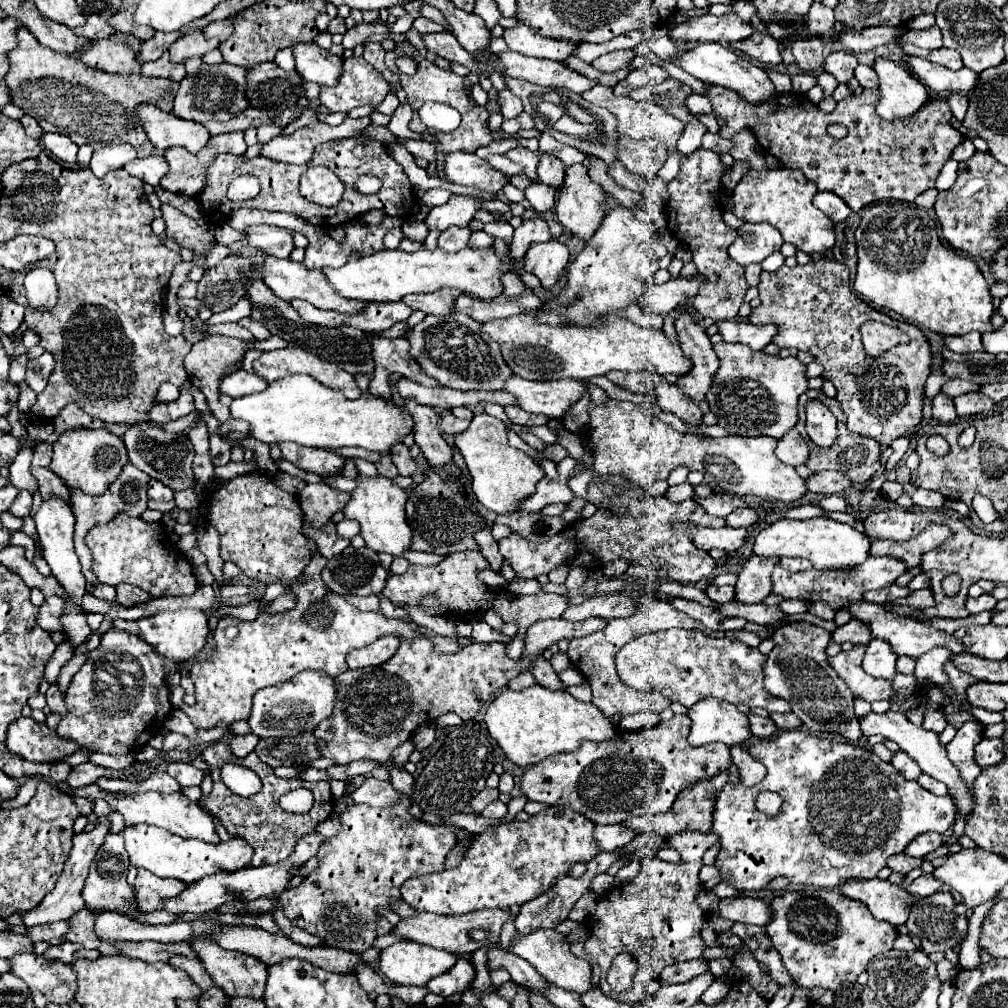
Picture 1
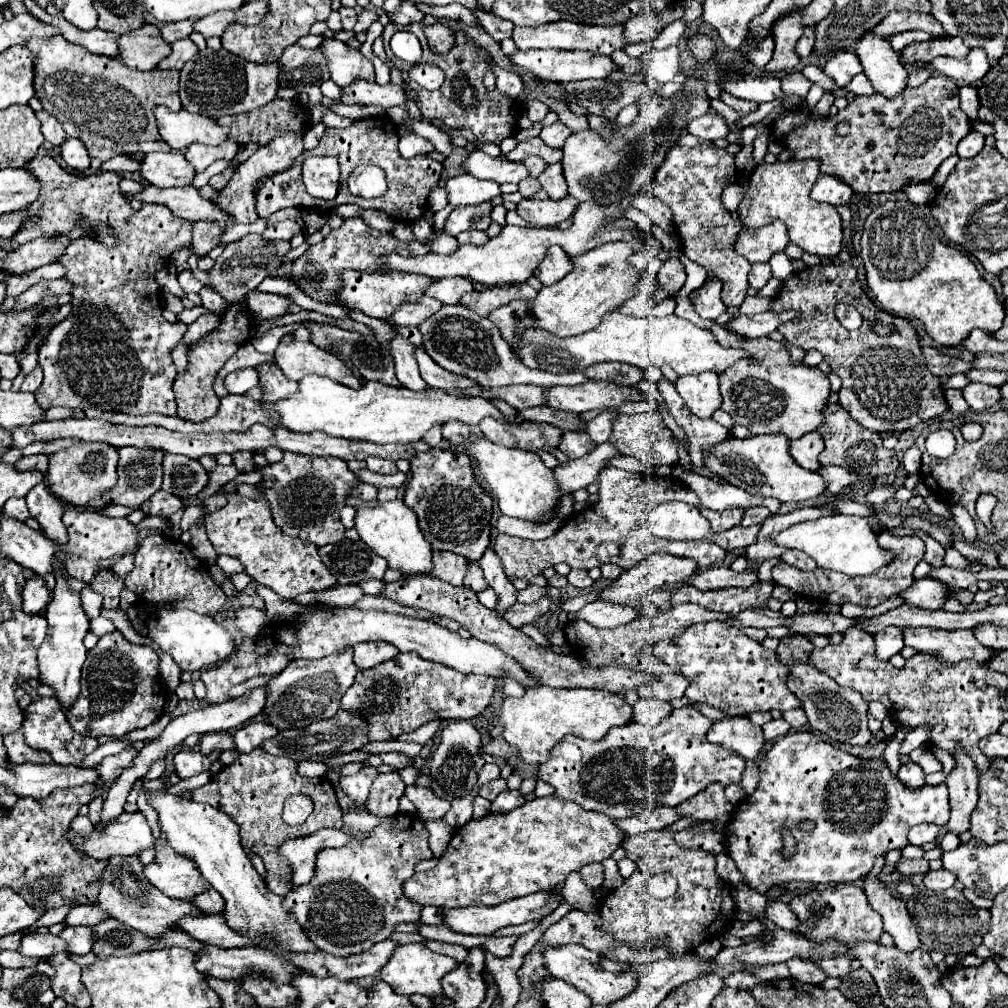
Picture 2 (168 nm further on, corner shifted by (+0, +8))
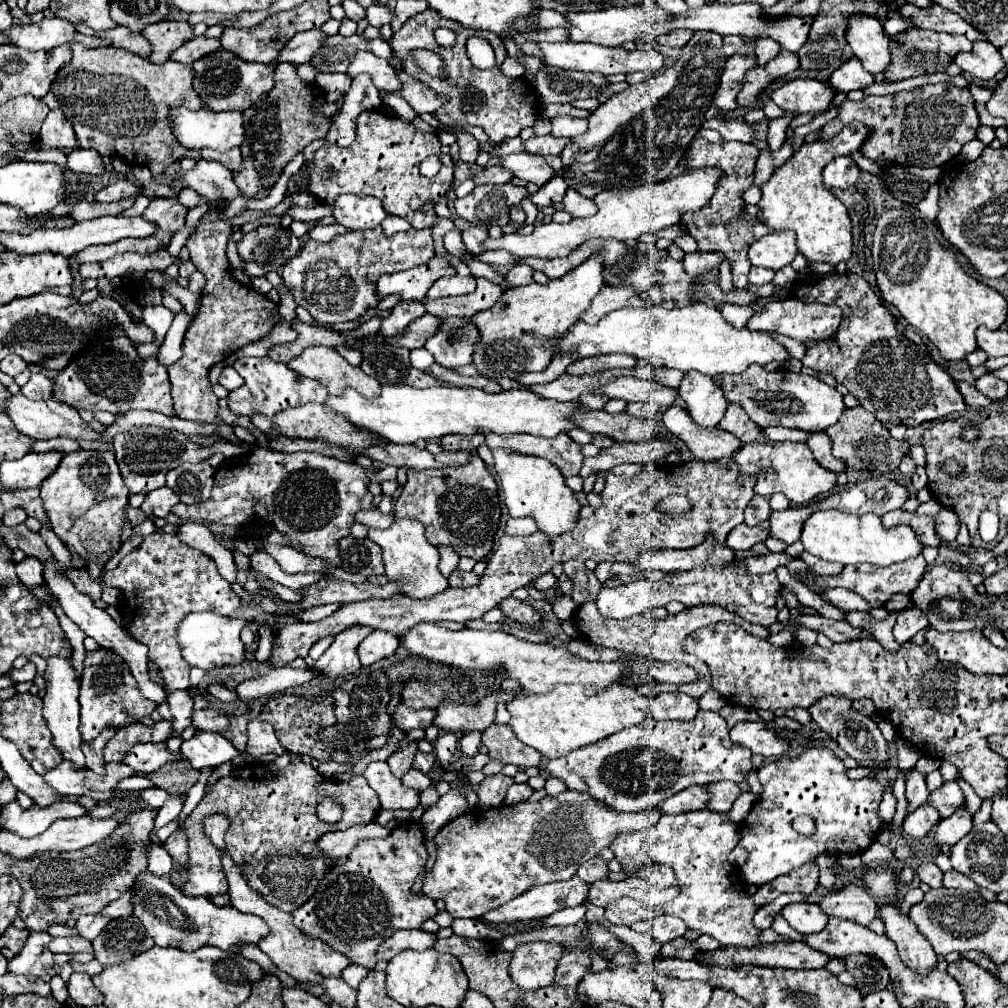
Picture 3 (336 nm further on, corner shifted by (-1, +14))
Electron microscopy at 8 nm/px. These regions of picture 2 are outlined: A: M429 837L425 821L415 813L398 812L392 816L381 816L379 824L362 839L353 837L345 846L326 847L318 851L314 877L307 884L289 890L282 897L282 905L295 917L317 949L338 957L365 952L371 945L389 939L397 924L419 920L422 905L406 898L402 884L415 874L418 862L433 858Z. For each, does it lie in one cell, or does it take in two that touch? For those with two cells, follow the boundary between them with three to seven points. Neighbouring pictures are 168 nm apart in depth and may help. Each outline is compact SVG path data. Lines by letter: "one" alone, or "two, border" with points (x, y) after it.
A: one

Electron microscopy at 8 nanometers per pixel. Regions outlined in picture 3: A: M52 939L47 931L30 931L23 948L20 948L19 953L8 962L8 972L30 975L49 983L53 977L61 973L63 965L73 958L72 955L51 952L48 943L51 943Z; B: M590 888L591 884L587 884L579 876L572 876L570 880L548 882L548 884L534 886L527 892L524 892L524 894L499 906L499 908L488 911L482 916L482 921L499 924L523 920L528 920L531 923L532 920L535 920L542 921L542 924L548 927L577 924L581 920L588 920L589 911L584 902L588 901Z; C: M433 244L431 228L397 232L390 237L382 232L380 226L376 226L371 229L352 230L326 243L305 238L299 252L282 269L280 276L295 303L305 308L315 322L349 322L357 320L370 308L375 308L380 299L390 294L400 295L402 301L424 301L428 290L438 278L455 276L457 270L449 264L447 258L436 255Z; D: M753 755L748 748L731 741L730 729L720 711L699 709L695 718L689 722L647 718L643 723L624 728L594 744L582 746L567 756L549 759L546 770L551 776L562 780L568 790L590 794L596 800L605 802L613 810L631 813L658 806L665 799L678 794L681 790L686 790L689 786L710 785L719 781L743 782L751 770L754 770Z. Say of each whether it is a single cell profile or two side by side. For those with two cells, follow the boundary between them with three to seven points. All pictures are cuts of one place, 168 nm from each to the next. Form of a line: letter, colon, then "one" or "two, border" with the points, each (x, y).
A: one
B: two, border (583, 903), (550, 913), (542, 921)
C: two, border (435, 255), (422, 264), (383, 273), (375, 281), (375, 292), (380, 298)
D: one

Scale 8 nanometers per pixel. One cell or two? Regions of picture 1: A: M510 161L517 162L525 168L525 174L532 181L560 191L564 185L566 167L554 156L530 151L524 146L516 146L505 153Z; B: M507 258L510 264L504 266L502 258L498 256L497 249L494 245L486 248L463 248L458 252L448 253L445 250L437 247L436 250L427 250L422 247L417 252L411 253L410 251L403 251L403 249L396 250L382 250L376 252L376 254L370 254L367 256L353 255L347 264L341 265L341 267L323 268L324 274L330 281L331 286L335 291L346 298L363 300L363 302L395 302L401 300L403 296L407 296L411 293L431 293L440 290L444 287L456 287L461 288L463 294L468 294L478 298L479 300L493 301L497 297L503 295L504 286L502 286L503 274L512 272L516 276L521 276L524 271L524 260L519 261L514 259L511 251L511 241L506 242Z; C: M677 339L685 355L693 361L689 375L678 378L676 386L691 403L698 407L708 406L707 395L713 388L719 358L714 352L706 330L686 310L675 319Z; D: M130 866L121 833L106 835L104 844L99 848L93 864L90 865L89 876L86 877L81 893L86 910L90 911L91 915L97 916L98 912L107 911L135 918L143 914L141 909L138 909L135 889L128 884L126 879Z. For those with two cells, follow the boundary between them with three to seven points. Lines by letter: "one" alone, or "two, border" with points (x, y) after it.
A: two, border (541, 153), (536, 166), (537, 180)
B: one
C: one
D: one

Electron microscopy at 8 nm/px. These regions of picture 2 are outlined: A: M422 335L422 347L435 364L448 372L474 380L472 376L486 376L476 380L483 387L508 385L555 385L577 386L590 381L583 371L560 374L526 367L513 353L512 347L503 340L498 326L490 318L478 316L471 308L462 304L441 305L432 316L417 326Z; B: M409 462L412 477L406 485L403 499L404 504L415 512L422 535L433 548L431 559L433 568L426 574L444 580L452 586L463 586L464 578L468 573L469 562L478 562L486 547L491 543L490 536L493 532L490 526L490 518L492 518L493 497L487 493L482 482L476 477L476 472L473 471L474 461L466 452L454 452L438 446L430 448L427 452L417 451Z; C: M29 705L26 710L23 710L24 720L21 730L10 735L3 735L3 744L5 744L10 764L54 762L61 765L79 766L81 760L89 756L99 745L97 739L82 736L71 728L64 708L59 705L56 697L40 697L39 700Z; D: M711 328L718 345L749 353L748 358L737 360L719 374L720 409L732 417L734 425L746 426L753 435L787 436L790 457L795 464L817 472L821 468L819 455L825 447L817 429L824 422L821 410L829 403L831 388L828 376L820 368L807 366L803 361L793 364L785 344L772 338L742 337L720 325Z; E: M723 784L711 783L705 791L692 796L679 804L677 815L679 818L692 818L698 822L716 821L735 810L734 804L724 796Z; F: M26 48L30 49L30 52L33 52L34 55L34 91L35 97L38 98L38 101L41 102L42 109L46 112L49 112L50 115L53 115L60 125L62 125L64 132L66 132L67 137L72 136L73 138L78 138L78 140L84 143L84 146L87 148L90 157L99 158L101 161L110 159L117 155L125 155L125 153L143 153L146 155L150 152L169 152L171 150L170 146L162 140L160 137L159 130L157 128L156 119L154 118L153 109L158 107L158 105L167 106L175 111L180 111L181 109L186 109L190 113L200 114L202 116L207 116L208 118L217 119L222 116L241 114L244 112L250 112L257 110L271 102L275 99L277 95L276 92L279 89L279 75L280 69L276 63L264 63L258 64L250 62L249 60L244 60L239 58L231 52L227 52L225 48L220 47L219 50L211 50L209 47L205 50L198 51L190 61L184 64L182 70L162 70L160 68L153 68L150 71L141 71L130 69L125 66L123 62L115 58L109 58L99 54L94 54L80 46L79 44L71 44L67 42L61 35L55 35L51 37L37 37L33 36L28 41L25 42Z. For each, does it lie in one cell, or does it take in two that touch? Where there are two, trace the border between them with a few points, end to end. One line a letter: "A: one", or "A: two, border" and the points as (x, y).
A: one
B: two, border (433, 551), (452, 551), (463, 555), (469, 561)
C: two, border (21, 728), (25, 743), (29, 747), (45, 751), (53, 761)
D: two, border (816, 431), (808, 431), (804, 435), (789, 440)
E: one
F: two, border (179, 71), (178, 97), (183, 108)

